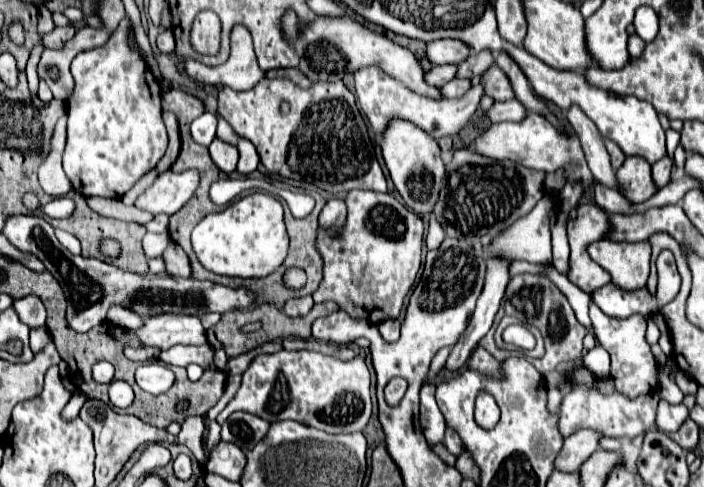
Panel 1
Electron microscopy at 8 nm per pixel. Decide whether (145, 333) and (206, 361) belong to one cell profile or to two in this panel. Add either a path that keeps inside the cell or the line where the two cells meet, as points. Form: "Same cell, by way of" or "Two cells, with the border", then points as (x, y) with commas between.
Two cells, with the border (160, 351), (165, 351), (167, 350), (167, 348), (171, 348), (171, 346), (176, 345), (200, 346), (207, 343)

